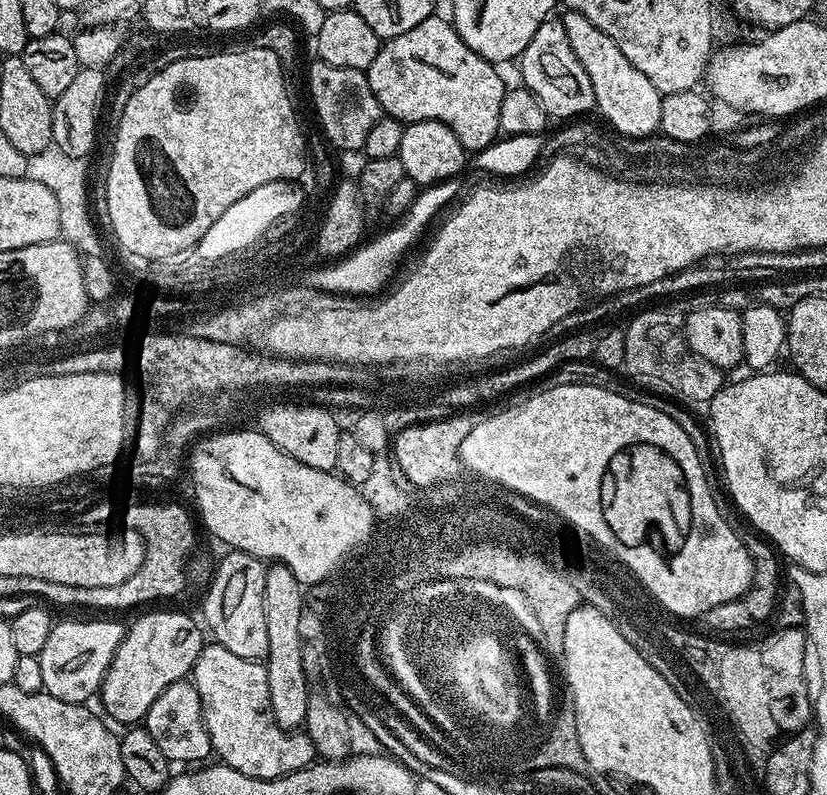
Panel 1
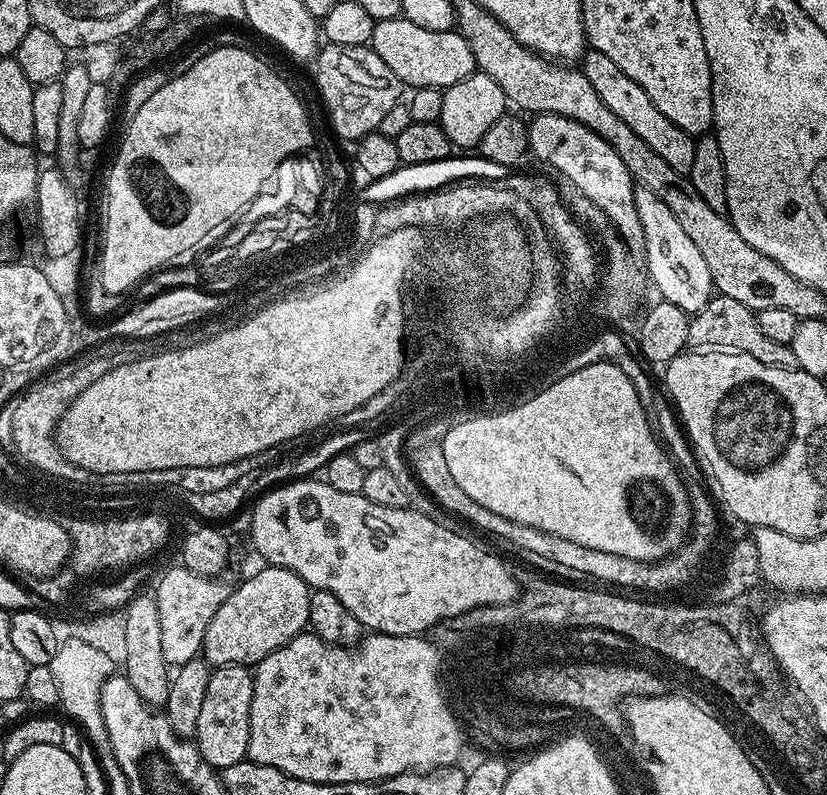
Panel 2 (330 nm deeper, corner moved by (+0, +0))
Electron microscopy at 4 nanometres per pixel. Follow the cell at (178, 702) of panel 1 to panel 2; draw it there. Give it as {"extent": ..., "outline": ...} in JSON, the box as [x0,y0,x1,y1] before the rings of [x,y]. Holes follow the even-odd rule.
{"extent":[194,664,254,770],"outline":[[[227,664],[212,668],[210,682],[206,682],[206,695],[202,701],[202,711],[198,717],[198,730],[194,737],[196,749],[211,768],[223,770],[242,762],[248,755],[250,742],[250,702],[254,698],[253,669],[247,664]]]}

